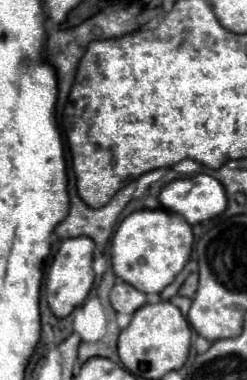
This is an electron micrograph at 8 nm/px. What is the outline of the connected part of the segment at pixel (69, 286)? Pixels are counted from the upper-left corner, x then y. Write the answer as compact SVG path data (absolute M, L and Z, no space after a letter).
M72 237L64 239L60 249L56 251L50 271L46 275L46 299L56 317L66 317L78 307L90 293L94 285L94 271L92 271L92 251L94 241L90 237Z

